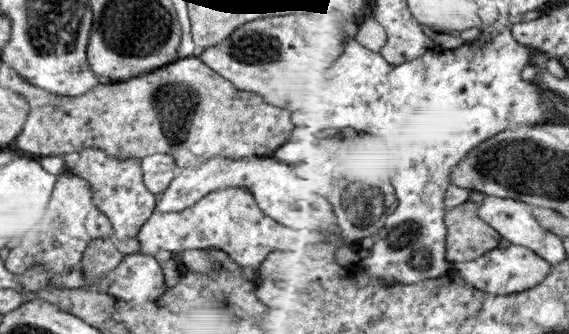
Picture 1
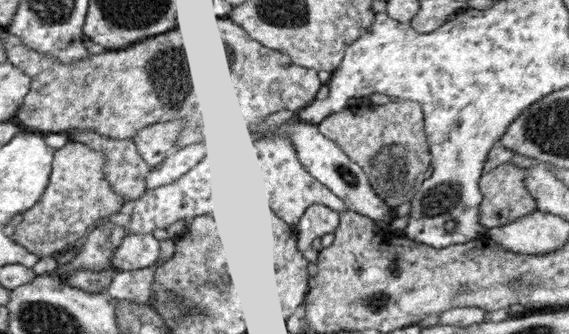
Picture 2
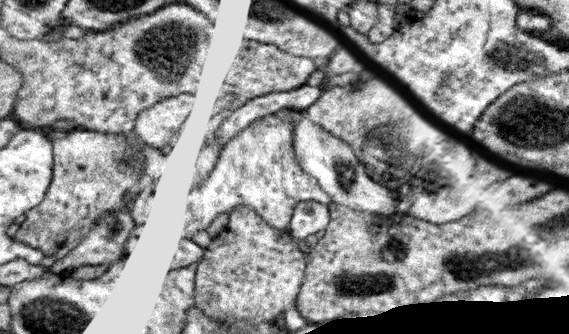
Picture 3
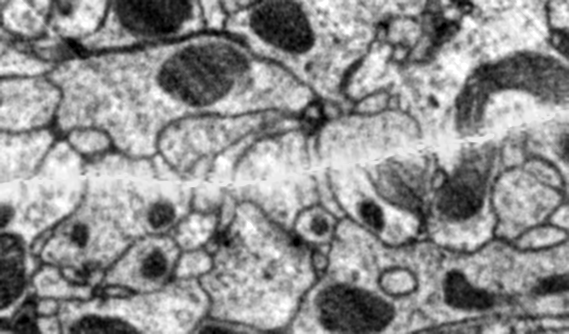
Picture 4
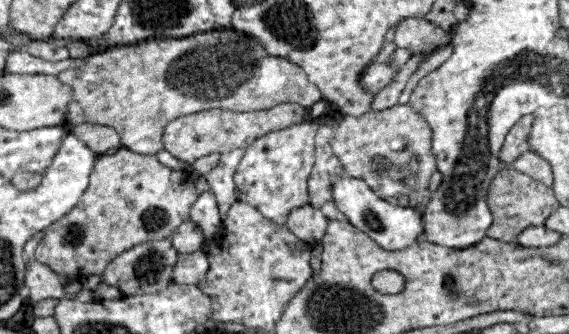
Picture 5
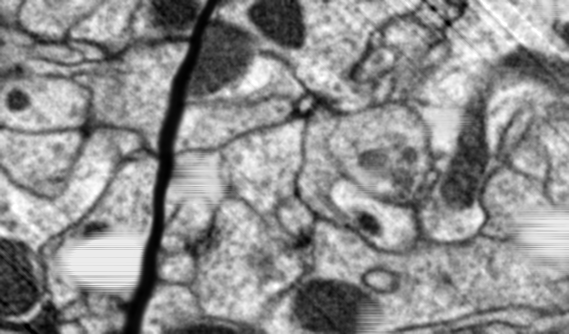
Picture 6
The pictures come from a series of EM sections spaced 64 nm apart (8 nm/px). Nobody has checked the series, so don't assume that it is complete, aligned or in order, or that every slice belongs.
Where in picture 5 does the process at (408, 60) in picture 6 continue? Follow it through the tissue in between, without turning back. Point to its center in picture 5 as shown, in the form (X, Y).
(417, 35)

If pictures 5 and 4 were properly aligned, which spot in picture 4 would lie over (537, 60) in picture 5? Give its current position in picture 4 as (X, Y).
(530, 61)

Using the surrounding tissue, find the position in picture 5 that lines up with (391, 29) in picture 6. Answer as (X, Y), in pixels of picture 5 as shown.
(403, 32)

